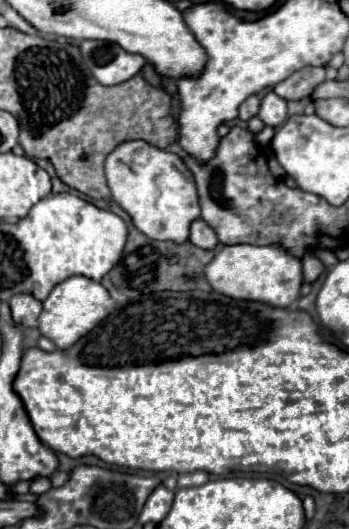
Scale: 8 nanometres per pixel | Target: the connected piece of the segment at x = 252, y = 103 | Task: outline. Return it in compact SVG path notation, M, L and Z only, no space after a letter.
M249 96L249 98L239 106L239 118L241 118L241 120L249 120L249 118L257 116L259 104L261 104L261 100L259 100L257 96Z

